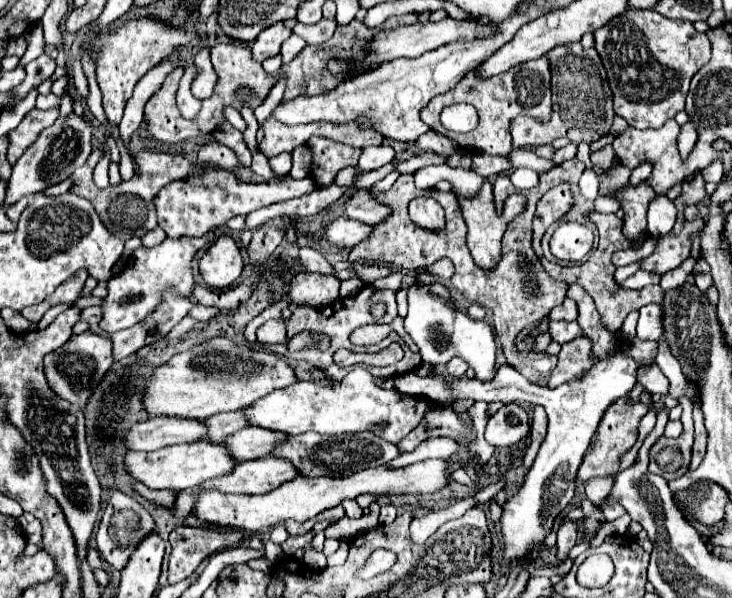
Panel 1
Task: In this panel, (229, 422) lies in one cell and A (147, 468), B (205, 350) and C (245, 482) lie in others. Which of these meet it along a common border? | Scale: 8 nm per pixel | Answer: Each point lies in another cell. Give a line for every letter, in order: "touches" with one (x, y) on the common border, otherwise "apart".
A: touches (210, 442)
B: touches (221, 412)
C: apart

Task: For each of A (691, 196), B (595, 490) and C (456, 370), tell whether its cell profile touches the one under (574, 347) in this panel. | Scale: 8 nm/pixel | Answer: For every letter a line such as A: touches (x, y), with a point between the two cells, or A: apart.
A: apart
B: apart
C: apart

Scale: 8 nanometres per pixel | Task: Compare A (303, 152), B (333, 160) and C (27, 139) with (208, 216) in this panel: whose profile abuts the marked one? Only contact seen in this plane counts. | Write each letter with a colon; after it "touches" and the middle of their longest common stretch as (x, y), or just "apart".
A: touches (297, 179)
B: touches (314, 181)
C: apart

